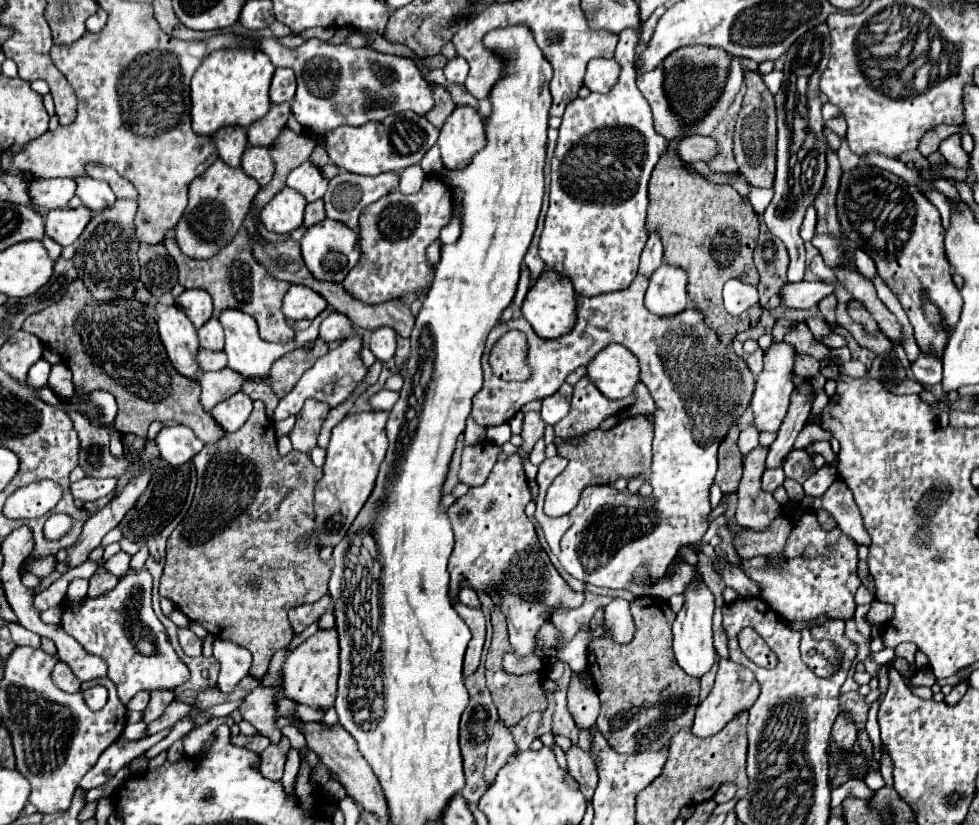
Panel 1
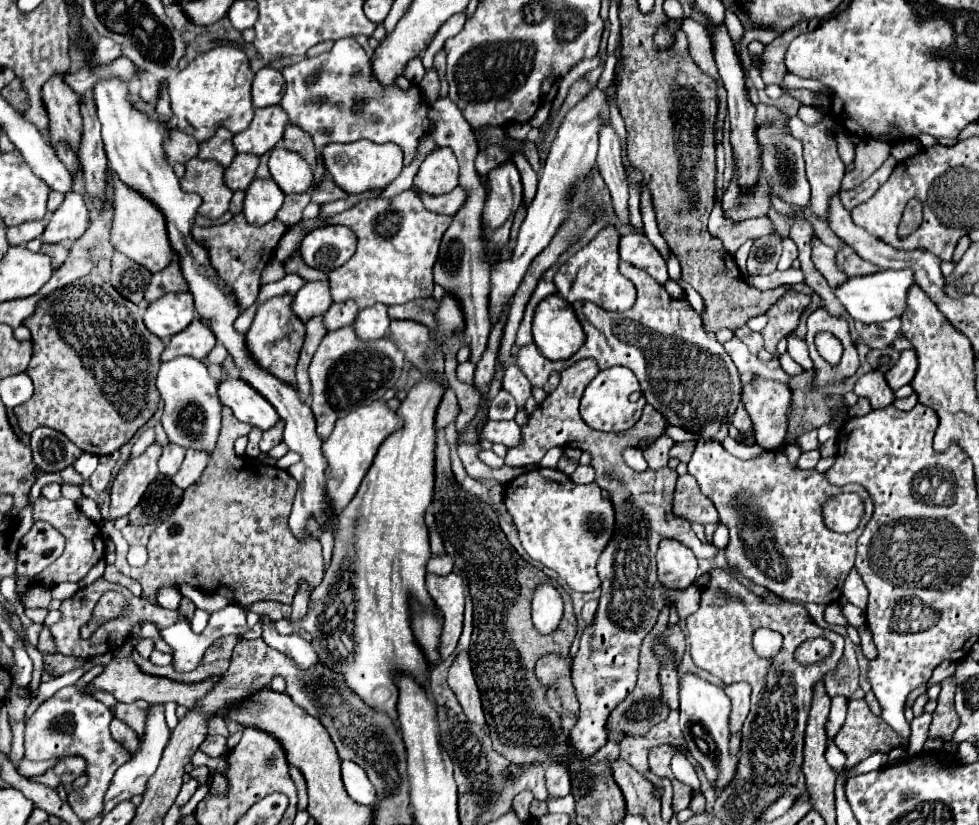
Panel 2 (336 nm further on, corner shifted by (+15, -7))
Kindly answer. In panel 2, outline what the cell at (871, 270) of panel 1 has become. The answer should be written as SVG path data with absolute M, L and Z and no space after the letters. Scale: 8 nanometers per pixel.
M798 116L790 118L788 122L790 132L794 136L800 136L800 140L804 140L804 160L806 160L806 172L808 172L808 182L812 186L812 200L810 200L810 210L816 218L820 218L822 222L828 224L828 212L830 212L830 200L834 194L840 192L842 186L842 178L844 178L844 170L846 166L842 164L838 152L836 152L836 144L834 140L828 136L828 128L834 126L834 122L830 118L826 118L820 124L814 126L806 126Z

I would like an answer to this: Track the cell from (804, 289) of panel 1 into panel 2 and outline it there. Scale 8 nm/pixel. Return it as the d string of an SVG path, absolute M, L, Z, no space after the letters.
M880 270L868 276L848 278L844 284L834 288L834 296L842 302L848 314L860 322L884 322L890 318L898 318L906 308L906 292L914 282L912 270Z

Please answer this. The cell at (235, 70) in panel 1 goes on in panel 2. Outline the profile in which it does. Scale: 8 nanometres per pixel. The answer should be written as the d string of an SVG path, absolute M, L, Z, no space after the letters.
M218 46L210 52L194 58L182 72L178 72L168 86L172 112L178 118L178 128L192 134L198 142L208 140L222 124L232 134L248 128L254 116L250 100L250 82L254 72L250 70L248 56L234 46Z

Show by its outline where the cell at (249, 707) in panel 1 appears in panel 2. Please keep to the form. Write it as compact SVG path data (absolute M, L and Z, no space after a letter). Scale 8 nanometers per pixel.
M302 582L298 594L294 596L294 602L292 602L292 616L290 616L290 622L296 622L296 620L302 620L302 616L308 612L308 598L310 598L310 590L308 590L308 584Z

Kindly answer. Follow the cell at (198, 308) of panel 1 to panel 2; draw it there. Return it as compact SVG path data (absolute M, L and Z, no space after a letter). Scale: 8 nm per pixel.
M190 292L164 294L144 312L146 328L162 340L182 332L194 320L194 298Z

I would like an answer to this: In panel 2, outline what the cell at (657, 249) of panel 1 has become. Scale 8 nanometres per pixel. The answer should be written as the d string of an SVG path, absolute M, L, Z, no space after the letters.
M606 124L600 130L600 150L598 150L596 164L598 164L600 174L604 176L608 188L610 188L610 194L614 200L614 210L618 216L618 224L628 226L630 224L628 184L624 178L624 168L622 168L622 158L620 158L620 140L610 124Z

